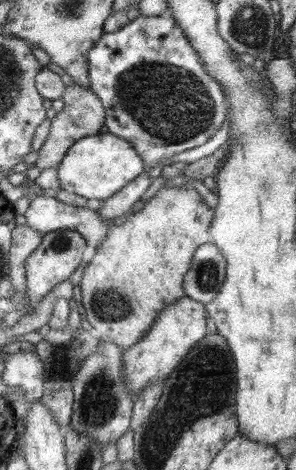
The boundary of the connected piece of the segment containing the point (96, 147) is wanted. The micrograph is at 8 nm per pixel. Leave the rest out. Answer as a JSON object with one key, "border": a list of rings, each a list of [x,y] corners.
{"border":[[[97,133],[75,141],[57,169],[62,190],[81,196],[89,202],[98,203],[113,198],[119,190],[138,178],[143,168],[145,164],[142,155],[127,139],[111,133]]]}

